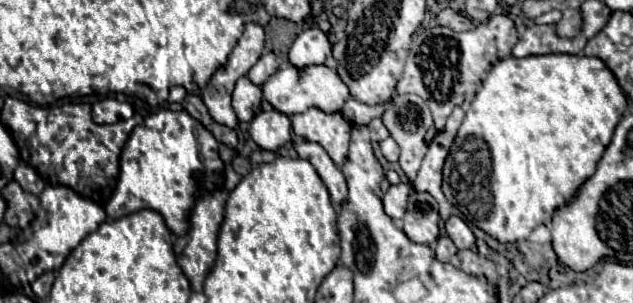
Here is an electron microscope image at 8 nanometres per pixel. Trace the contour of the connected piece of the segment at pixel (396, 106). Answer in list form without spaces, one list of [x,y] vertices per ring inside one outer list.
[[[396,94],[390,108],[382,114],[382,122],[390,136],[400,146],[400,168],[412,182],[416,178],[422,158],[428,150],[424,142],[426,130],[432,126],[430,110],[416,94]]]

